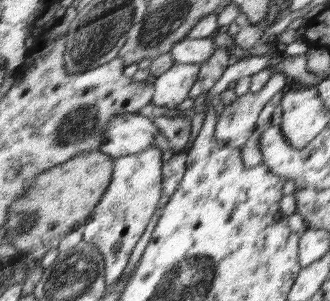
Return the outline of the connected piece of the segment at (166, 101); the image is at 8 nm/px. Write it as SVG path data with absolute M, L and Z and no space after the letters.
M198 63L173 64L165 73L156 77L151 102L159 107L177 108L179 103L187 99L199 70Z

